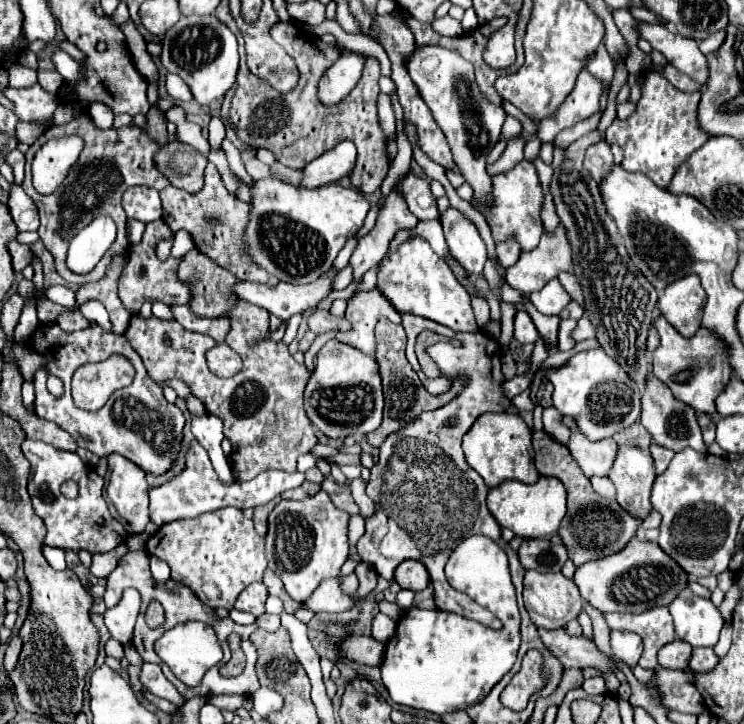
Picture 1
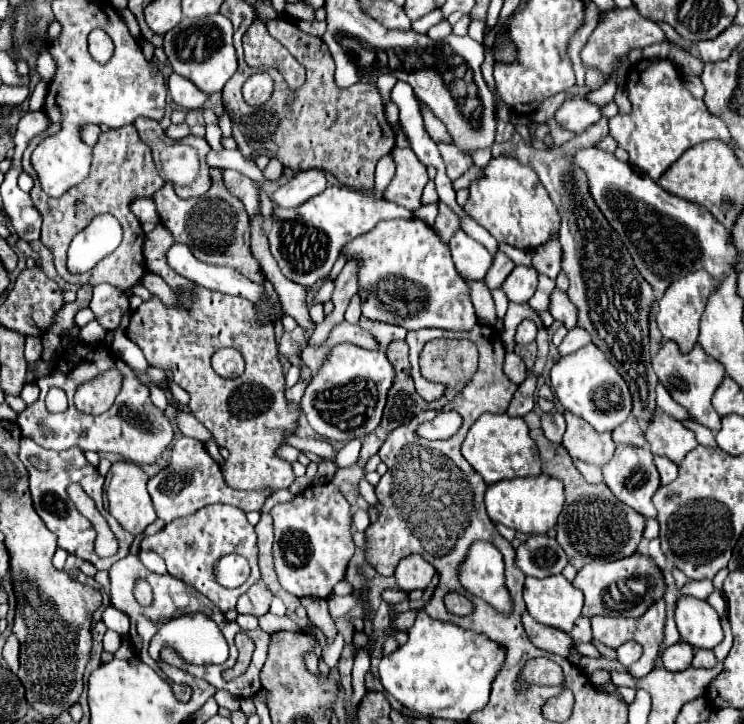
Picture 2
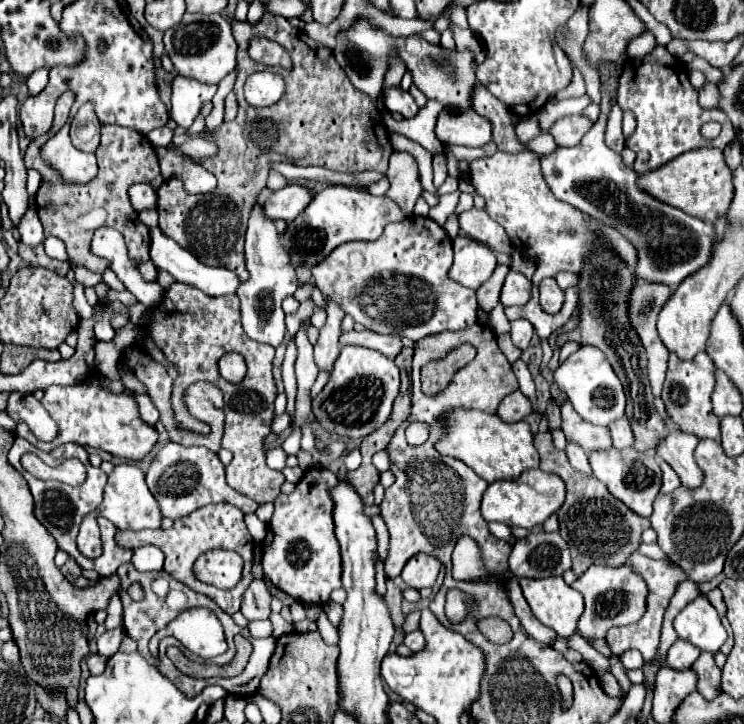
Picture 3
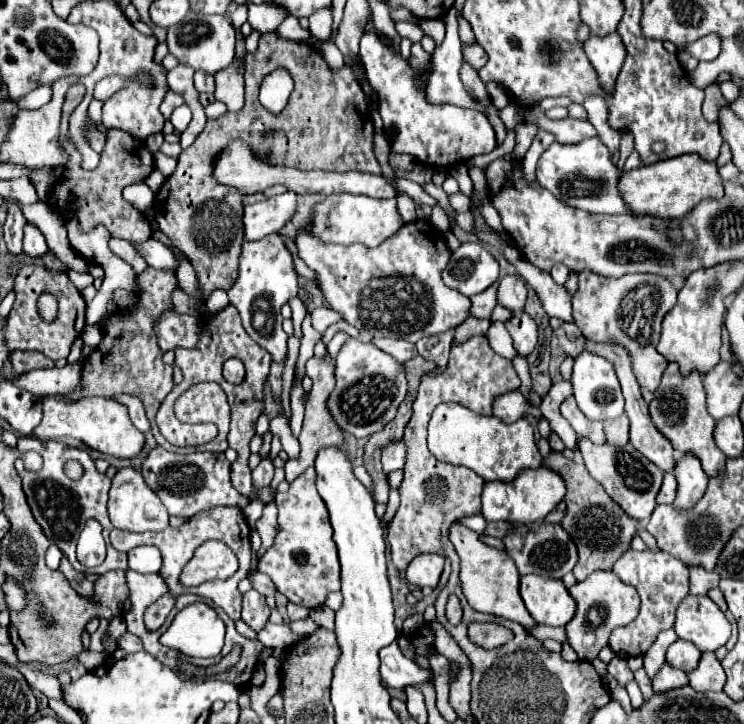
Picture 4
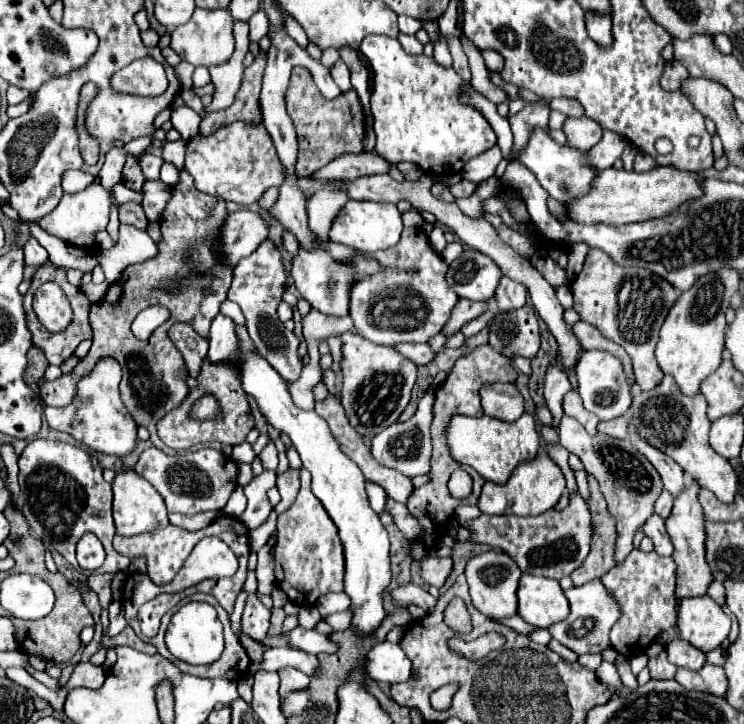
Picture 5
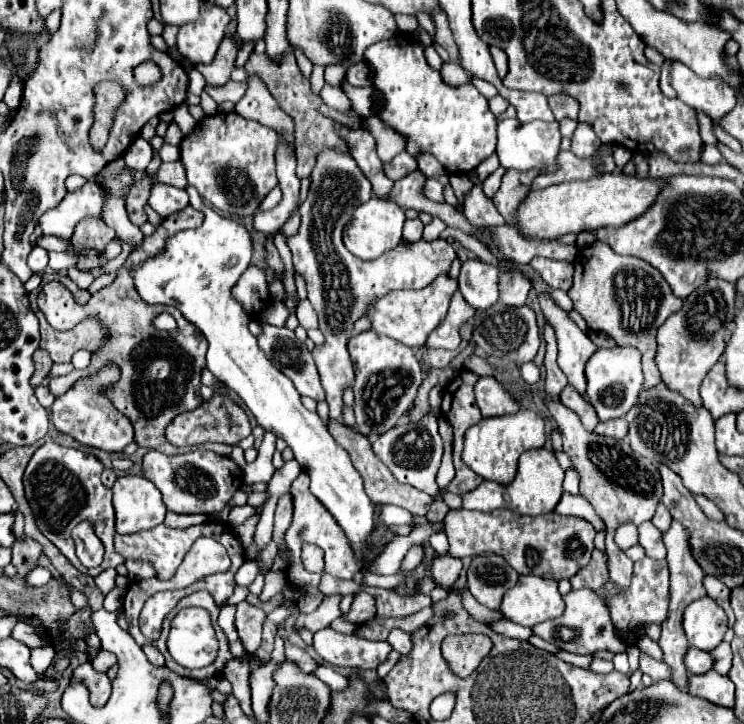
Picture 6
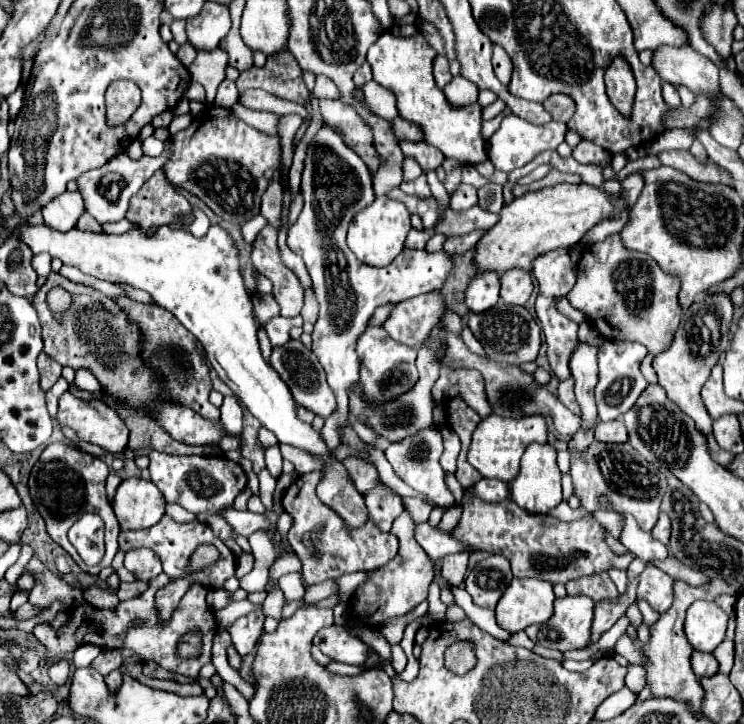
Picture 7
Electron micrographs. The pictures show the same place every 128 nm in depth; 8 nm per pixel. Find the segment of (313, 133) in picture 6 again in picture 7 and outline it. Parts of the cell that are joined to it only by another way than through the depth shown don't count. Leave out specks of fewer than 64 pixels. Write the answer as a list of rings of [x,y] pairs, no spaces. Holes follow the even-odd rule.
[[[284,50],[280,56],[268,56],[262,68],[252,66],[248,72],[240,72],[236,86],[238,90],[262,88],[278,98],[304,106],[310,100],[310,92],[302,80],[302,70],[288,50]]]

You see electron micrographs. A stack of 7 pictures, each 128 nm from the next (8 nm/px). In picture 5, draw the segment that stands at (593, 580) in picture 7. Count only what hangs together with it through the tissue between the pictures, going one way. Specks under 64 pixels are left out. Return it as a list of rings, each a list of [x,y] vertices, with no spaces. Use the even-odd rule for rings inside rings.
[[[588,476],[588,486],[590,498],[586,500],[586,504],[592,512],[592,544],[584,564],[576,568],[576,572],[572,572],[576,586],[582,586],[594,578],[602,578],[604,572],[608,572],[616,564],[616,520],[612,514],[608,514],[608,504],[594,476]]]

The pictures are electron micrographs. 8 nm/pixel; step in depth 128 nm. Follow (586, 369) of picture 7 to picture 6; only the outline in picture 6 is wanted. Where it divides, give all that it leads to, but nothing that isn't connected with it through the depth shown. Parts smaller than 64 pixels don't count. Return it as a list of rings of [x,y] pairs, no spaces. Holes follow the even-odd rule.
[[[538,292],[538,302],[544,312],[544,318],[556,332],[558,340],[558,366],[566,374],[568,382],[584,394],[586,390],[586,378],[584,378],[584,364],[588,358],[596,352],[596,346],[592,340],[582,332],[568,314],[550,298],[546,292]]]

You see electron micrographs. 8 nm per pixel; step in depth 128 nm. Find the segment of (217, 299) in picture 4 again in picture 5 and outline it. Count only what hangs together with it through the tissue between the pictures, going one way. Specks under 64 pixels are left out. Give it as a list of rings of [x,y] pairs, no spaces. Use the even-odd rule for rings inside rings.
[[[226,300],[226,302],[220,306],[220,312],[222,312],[224,316],[230,316],[236,324],[244,324],[244,316],[242,316],[240,308],[238,308],[234,302],[230,302],[230,300]]]

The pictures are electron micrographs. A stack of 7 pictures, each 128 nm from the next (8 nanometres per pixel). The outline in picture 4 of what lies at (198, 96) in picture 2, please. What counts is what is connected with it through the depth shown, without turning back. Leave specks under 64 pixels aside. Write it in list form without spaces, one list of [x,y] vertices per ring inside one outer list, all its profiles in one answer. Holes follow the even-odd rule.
[[[196,72],[194,74],[194,86],[196,86],[198,92],[212,94],[214,92],[214,76],[208,76],[204,72]],[[180,106],[180,108],[176,108],[176,110],[172,112],[170,122],[174,124],[174,128],[176,128],[178,132],[184,132],[186,126],[188,126],[188,122],[190,122],[190,118],[192,118],[190,108],[188,108],[188,106]]]

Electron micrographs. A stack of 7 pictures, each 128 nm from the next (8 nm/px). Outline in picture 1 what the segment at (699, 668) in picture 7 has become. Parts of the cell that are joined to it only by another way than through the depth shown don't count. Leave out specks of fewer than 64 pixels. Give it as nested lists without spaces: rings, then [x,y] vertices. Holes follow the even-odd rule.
[[[672,640],[658,652],[658,664],[670,670],[688,670],[692,646],[684,644],[684,640]]]

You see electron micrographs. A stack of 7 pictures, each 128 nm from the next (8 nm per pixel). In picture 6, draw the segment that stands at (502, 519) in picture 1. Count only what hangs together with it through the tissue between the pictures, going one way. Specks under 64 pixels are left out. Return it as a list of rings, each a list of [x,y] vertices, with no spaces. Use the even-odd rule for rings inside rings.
[[[536,448],[536,450],[526,450],[520,456],[518,472],[514,482],[510,484],[498,484],[498,482],[482,482],[476,490],[464,494],[464,508],[466,510],[480,510],[480,512],[494,512],[494,510],[512,510],[518,514],[546,514],[552,512],[554,506],[558,504],[562,496],[562,482],[564,482],[564,470],[560,468],[556,456],[552,450],[546,448]]]

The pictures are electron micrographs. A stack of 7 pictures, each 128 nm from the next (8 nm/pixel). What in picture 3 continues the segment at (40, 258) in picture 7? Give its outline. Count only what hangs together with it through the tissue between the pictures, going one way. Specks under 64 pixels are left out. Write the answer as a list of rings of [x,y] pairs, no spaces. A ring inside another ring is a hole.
[[[28,208],[18,224],[18,232],[20,232],[20,242],[24,242],[26,246],[38,246],[44,242],[44,234],[42,234],[42,224],[40,218],[36,216],[36,208]]]

